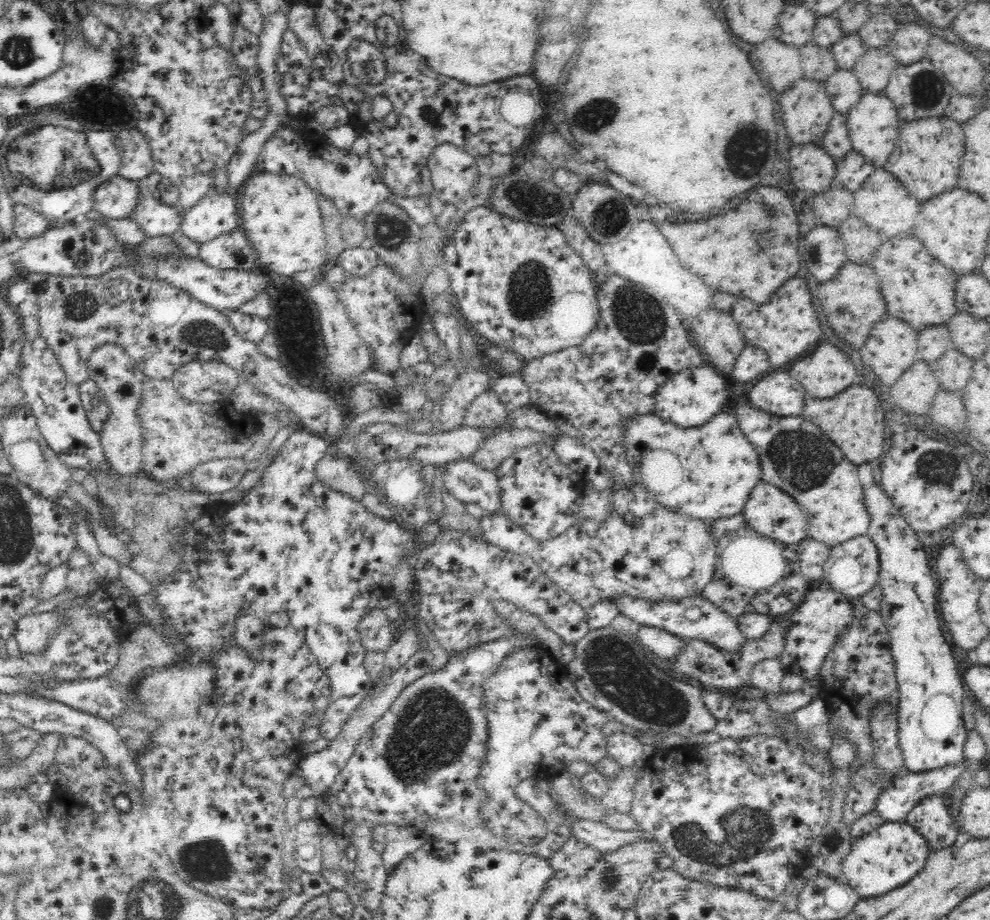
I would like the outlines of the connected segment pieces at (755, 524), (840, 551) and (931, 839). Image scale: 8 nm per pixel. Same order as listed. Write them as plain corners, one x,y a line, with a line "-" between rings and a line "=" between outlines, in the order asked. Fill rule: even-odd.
760,482
752,490
750,500
748,500
742,513
747,523
756,532
766,535
770,539
776,539
781,543
795,547
801,540
808,538
808,516
787,493
779,490
776,486
772,486
772,484
=
866,534
846,540
831,547
829,560
824,564
822,585
846,595
849,599
861,597
879,584
880,561
878,547
871,536
=
954,796
926,797
906,816
905,822
924,837
932,852
948,848
956,842
958,828
950,818
953,800

